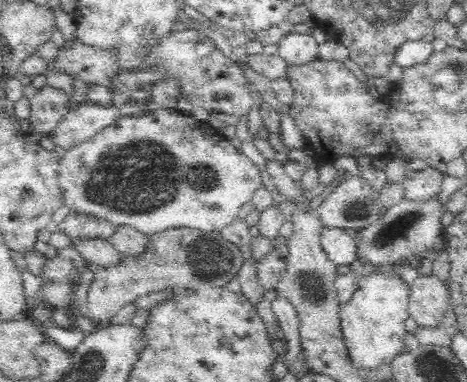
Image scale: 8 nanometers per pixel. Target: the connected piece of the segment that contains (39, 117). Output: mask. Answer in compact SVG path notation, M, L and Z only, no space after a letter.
M46 84L31 98L31 116L34 134L48 134L71 110L70 97L56 87Z

